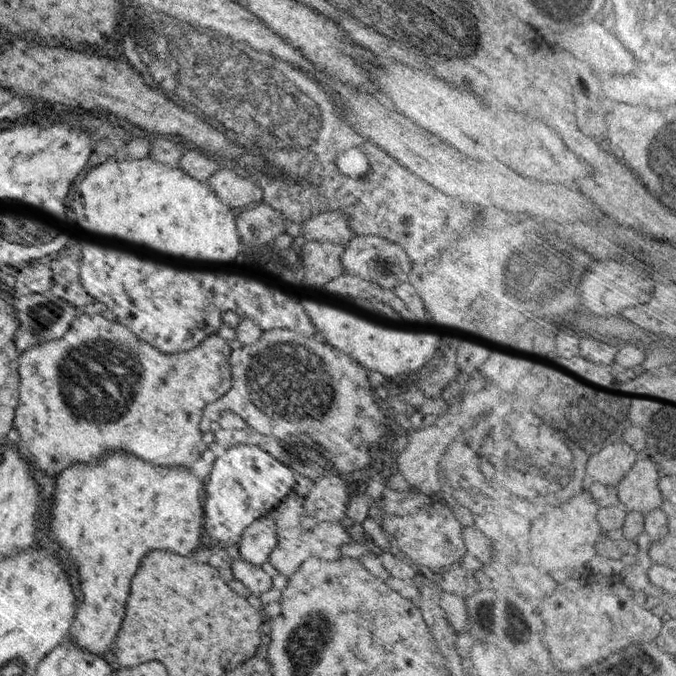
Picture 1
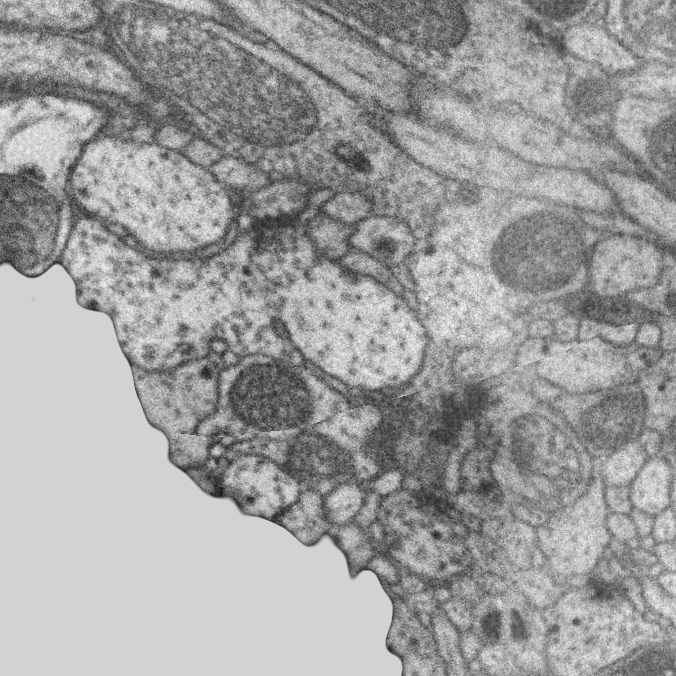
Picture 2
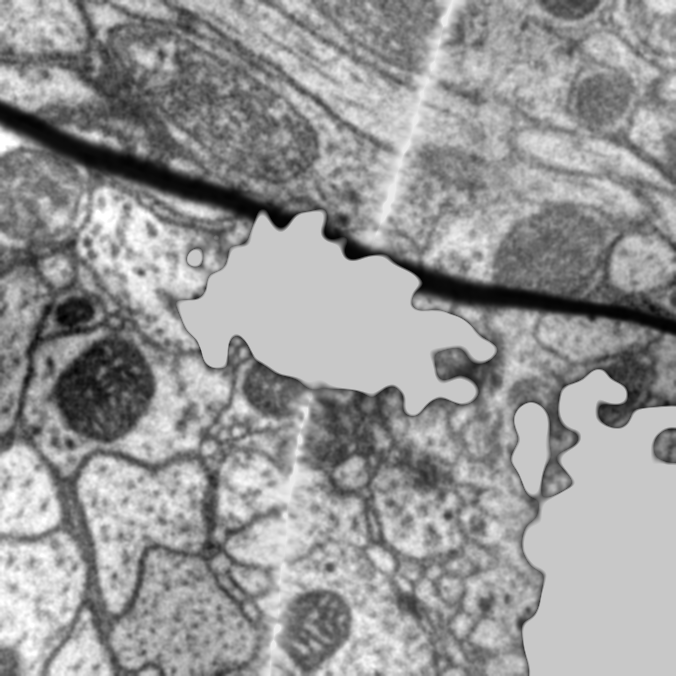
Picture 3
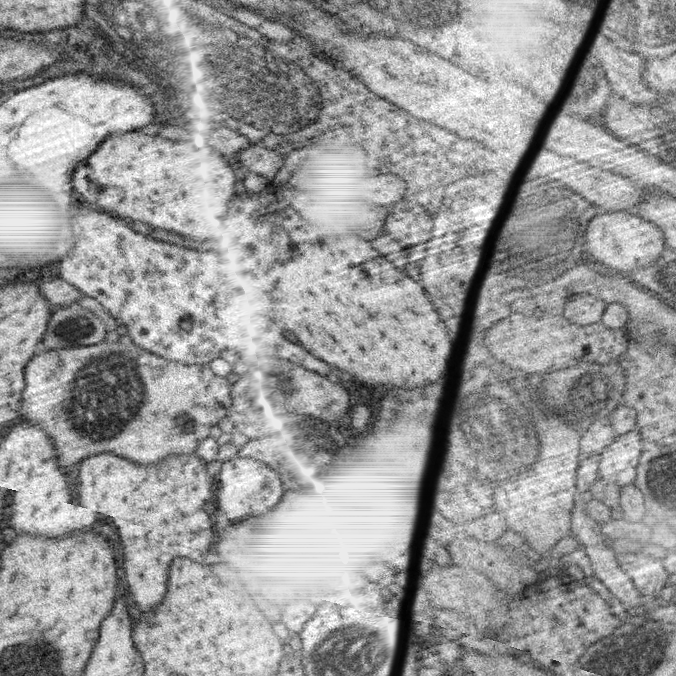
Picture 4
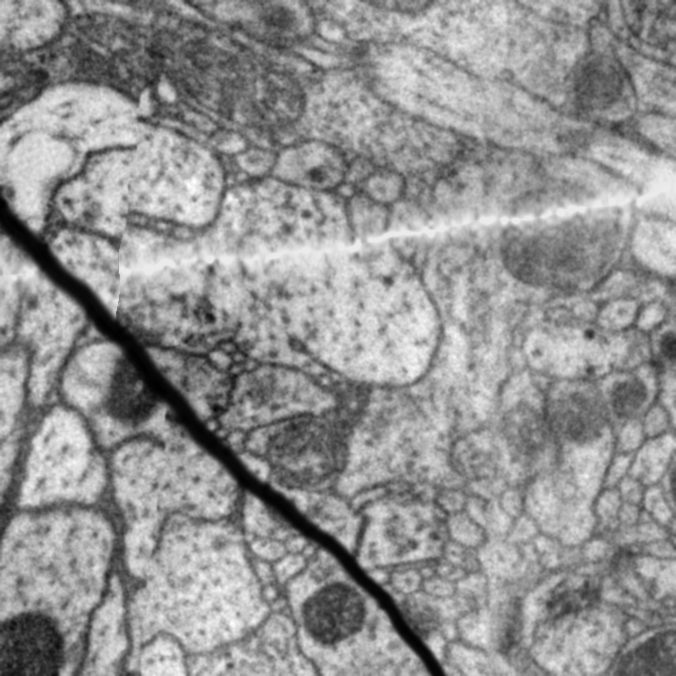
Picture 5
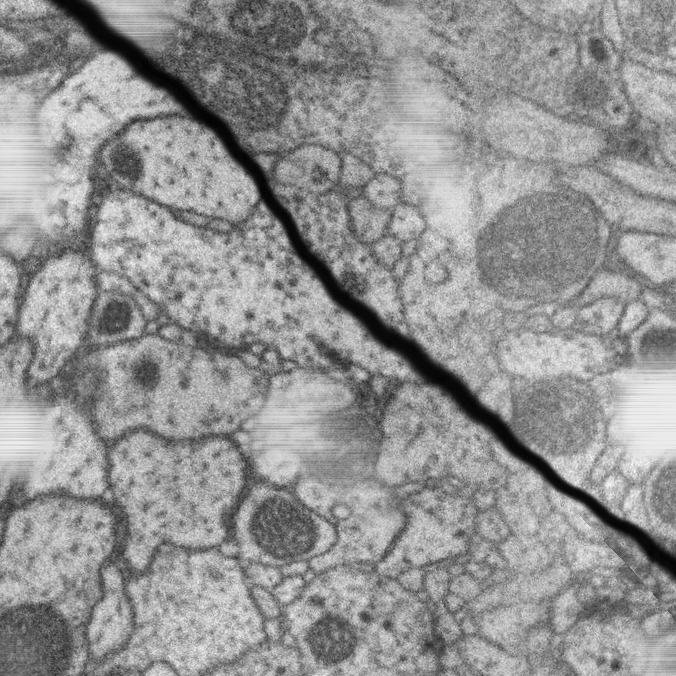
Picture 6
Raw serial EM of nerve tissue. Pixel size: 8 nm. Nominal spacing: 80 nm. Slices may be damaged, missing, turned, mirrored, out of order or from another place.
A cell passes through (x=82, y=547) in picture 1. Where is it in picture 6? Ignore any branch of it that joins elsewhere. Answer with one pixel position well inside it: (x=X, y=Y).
(x=184, y=494)

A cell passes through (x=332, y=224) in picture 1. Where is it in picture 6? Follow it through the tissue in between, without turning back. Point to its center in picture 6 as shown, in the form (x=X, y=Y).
(x=383, y=192)

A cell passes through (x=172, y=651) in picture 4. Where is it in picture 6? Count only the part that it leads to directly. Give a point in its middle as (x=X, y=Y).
(x=190, y=608)

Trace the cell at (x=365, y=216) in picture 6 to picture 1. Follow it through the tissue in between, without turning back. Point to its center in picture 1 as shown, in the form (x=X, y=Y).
(x=321, y=262)

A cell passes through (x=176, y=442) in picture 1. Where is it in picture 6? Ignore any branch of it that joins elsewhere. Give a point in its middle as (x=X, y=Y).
(x=183, y=394)

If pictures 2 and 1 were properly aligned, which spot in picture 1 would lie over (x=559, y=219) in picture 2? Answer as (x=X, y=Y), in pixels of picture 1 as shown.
(x=564, y=237)

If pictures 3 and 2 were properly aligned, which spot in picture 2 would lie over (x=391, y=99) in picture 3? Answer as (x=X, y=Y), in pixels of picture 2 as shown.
(x=389, y=67)

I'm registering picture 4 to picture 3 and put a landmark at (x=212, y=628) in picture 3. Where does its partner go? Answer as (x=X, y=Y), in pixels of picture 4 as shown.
(x=242, y=642)

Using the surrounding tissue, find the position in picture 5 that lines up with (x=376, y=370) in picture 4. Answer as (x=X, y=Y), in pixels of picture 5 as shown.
(x=371, y=370)

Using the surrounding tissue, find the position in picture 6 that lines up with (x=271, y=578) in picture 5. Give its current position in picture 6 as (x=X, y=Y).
(x=270, y=606)

